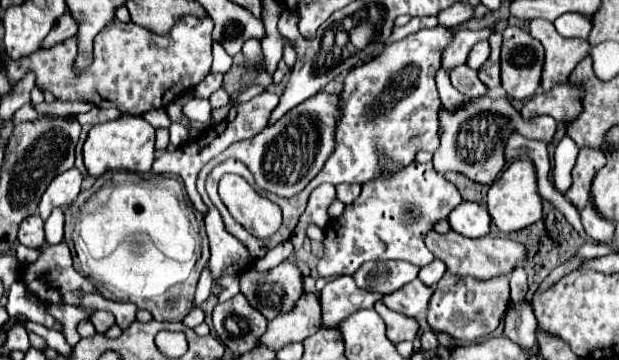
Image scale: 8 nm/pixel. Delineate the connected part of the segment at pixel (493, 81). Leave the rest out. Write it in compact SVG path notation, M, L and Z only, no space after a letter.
M492 32L488 38L490 44L490 58L482 64L478 70L480 80L486 84L486 88L496 88L500 86L500 44L502 44L502 34Z

